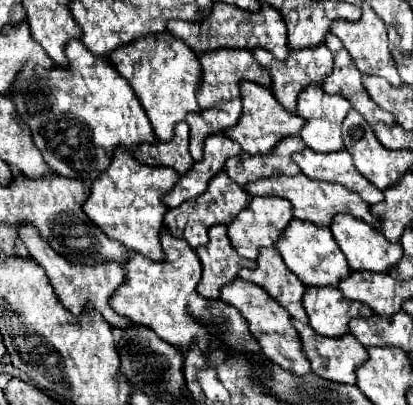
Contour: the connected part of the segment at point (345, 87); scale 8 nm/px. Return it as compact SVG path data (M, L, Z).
M330 32L326 36L326 42L324 42L332 54L334 54L334 70L332 74L324 80L322 84L322 90L328 92L328 94L340 94L344 96L346 100L350 100L352 108L356 112L360 112L364 116L364 120L370 124L370 126L376 126L378 122L384 122L388 128L392 128L396 124L396 120L392 118L392 114L380 110L370 94L362 88L362 74L360 70L356 70L356 64L352 62L348 50L344 50L342 42Z

